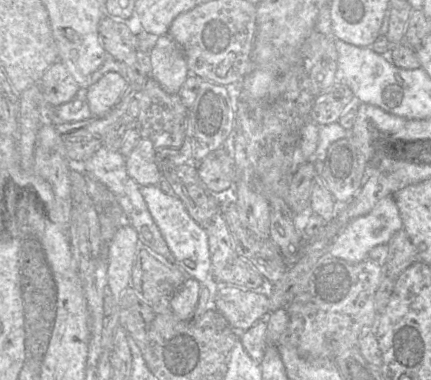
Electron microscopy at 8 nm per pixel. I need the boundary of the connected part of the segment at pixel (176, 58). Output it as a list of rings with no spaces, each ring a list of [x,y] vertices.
[[[168,34],[153,40],[151,77],[165,92],[178,94],[190,74],[181,48]]]

